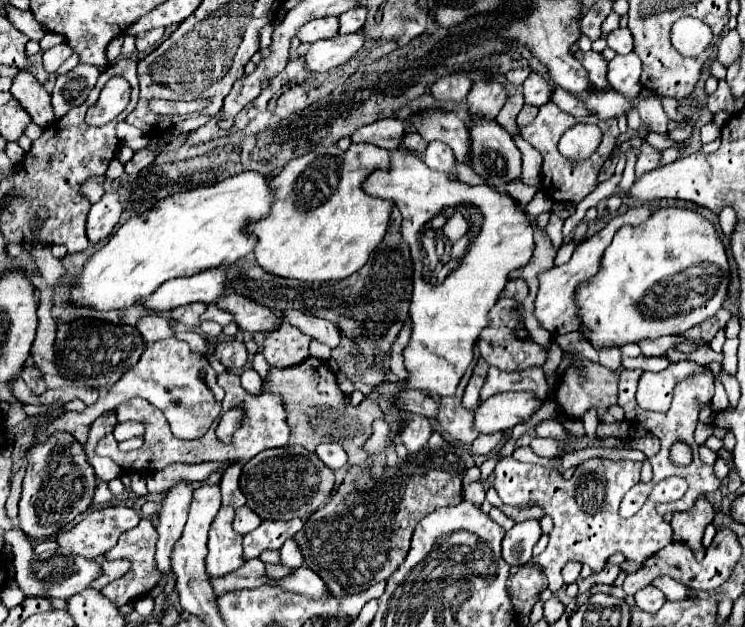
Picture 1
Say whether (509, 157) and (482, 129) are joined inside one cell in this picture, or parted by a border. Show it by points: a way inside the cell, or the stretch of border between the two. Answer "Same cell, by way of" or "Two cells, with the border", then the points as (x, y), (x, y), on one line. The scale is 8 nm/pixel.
Same cell, by way of (502, 140)

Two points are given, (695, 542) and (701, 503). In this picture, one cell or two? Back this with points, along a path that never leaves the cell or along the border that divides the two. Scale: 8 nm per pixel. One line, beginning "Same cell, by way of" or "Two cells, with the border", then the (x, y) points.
Same cell, by way of (698, 523)

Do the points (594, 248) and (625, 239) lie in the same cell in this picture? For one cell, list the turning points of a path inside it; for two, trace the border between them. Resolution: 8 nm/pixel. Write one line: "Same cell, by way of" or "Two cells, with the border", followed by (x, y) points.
Two cells, with the border (575, 299), (576, 288), (582, 282), (593, 278), (598, 273), (602, 256), (614, 239), (615, 233), (622, 226), (637, 226), (645, 222), (653, 212)

